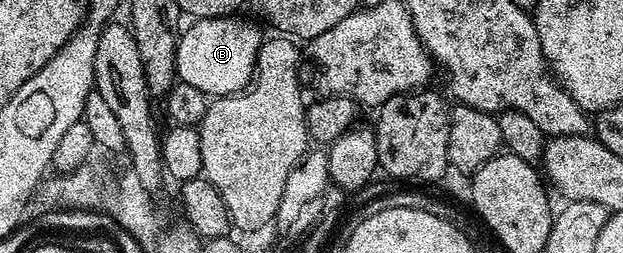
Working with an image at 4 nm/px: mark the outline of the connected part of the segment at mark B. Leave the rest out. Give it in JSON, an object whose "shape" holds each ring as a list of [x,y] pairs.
{"shape":[[[207,17],[194,20],[188,30],[180,34],[176,49],[176,76],[184,84],[195,87],[201,93],[209,97],[234,96],[248,88],[255,75],[258,51],[261,49],[263,35],[258,29],[239,18]]]}

